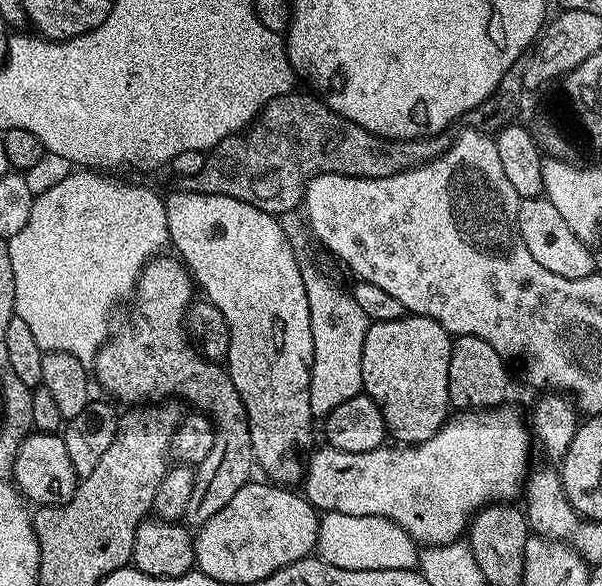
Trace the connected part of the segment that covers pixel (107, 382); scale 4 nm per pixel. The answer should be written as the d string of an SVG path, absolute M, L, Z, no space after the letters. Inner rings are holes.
M170 253L155 255L134 285L130 323L119 331L117 328L98 351L92 375L97 386L99 383L111 395L107 396L119 404L141 405L177 397L210 416L214 425L210 457L194 467L194 488L184 516L187 524L201 525L218 513L245 483L251 482L250 474L256 471L256 464L244 401L240 401L229 371L205 359L186 334L186 311L195 295L196 284L186 264Z

